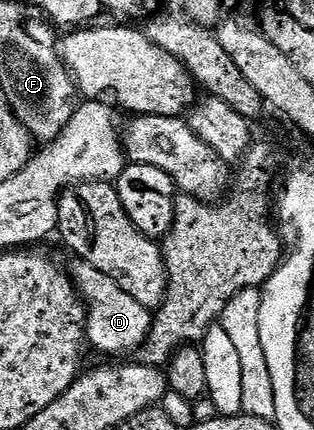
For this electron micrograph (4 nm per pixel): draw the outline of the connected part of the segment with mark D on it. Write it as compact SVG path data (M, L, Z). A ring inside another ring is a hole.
M74 262L71 278L78 295L81 296L85 309L85 338L90 348L102 351L105 355L125 355L136 353L149 336L153 324L153 315L150 308L139 305L135 297L123 293L119 285L107 273L99 273L95 265L90 263Z

